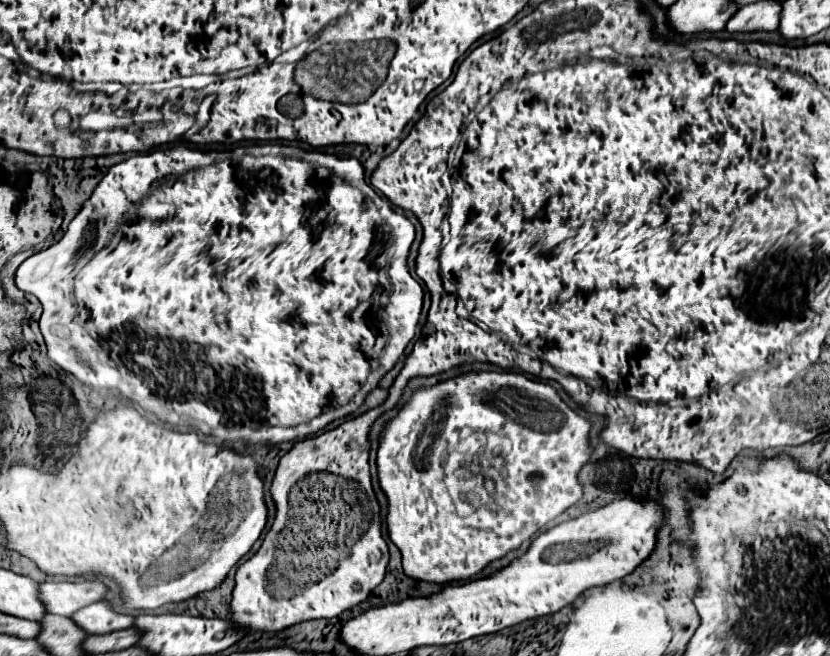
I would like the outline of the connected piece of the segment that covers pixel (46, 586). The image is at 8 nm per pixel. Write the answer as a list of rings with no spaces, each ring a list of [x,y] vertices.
[[[96,580],[82,582],[44,582],[38,586],[38,600],[48,614],[72,616],[82,606],[102,600],[106,586]]]

